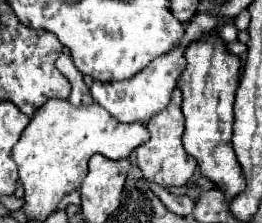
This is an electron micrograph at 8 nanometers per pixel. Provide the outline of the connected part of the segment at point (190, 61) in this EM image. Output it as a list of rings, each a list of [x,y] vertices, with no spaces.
[[[218,30],[202,36],[200,40],[192,42],[186,52],[186,68],[180,76],[180,90],[184,94],[182,112],[186,118],[184,130],[184,148],[190,156],[196,158],[202,176],[210,178],[218,184],[220,190],[226,192],[228,200],[232,200],[238,192],[242,192],[246,176],[242,176],[242,168],[236,160],[232,148],[232,124],[234,124],[234,94],[240,82],[242,60],[226,48],[226,42],[220,38]]]

